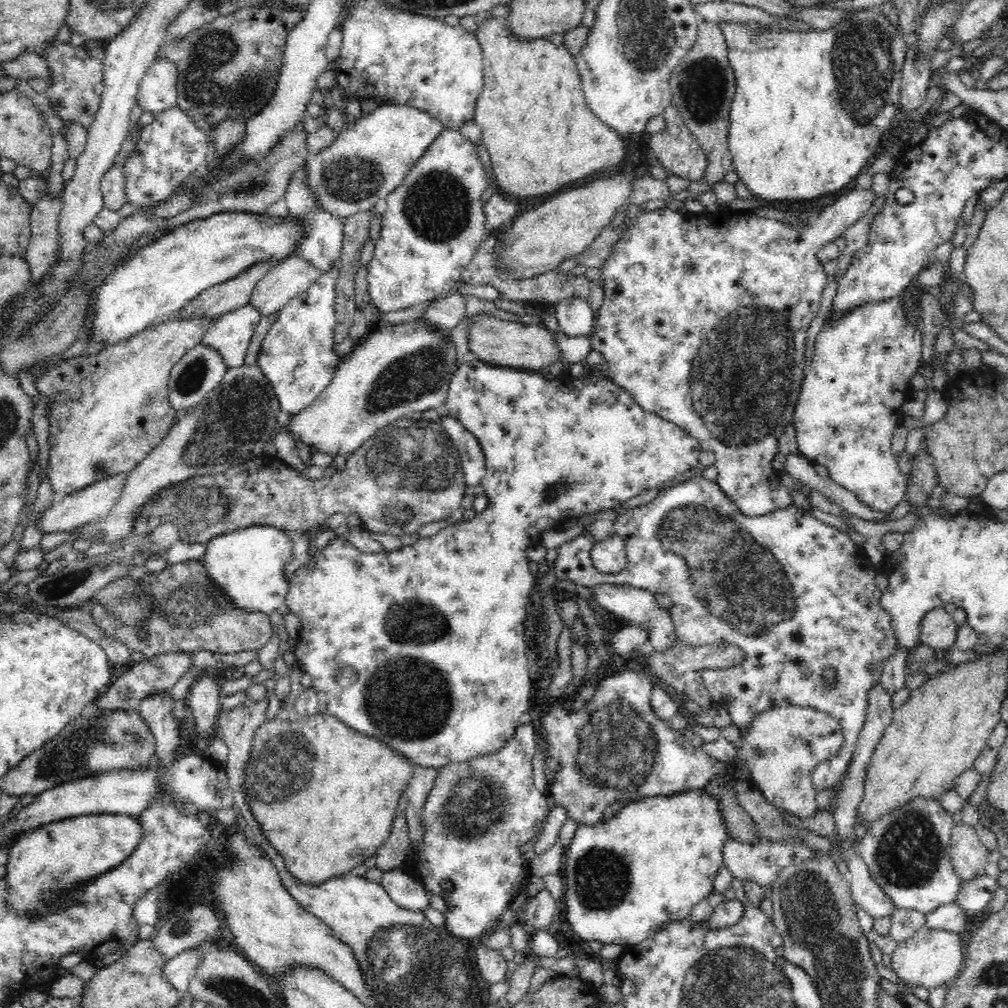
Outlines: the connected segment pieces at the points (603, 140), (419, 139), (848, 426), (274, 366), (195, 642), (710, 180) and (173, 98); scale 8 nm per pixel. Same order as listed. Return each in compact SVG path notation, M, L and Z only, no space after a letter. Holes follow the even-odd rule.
M500 18L482 20L475 36L484 57L484 87L473 120L482 129L481 142L489 152L493 183L499 191L520 200L544 196L564 191L566 186L586 180L586 176L610 174L622 168L628 154L626 142L621 133L606 126L589 109L575 57L564 43L556 45L548 37L520 40Z
M382 104L367 115L360 115L351 125L346 123L334 141L307 162L306 184L315 194L317 204L334 216L346 218L360 211L373 210L374 205L396 190L410 169L424 156L428 147L441 135L445 126L424 110L408 105Z
M899 297L884 300L884 302L866 302L862 306L854 307L854 310L847 311L839 319L834 319L822 326L815 340L815 351L810 362L805 370L804 380L802 382L800 394L795 406L793 414L793 425L797 432L797 444L799 453L805 458L808 458L814 465L821 465L828 470L828 477L834 482L842 485L850 493L854 493L862 503L866 506L880 511L882 513L892 513L900 502L905 500L907 494L907 478L899 470L897 457L892 454L892 439L894 430L902 426L901 419L903 414L901 406L909 399L909 394L912 391L910 378L914 374L918 374L918 368L923 366L922 363L922 334L917 328L913 328L908 324L904 311L902 311L902 300Z
M333 268L293 298L277 313L275 321L263 340L257 364L270 381L282 412L295 415L304 410L330 384L341 359L334 351L336 328L335 286L338 271Z
M188 560L168 566L162 572L152 572L137 581L148 596L150 614L146 614L144 629L122 624L105 606L95 604L93 621L100 630L126 644L130 651L140 651L145 659L172 651L194 653L209 650L215 654L232 654L242 650L261 649L274 632L267 614L242 612L212 581L202 561ZM146 628L146 629L145 629Z
M702 21L694 46L674 68L670 77L670 89L673 105L682 117L686 128L702 145L706 158L707 169L701 182L710 186L724 181L724 176L733 170L733 160L729 151L730 111L732 100L737 92L734 69L728 61L728 45L719 24Z
M157 56L142 77L138 105L146 119L177 105L178 67L170 59Z

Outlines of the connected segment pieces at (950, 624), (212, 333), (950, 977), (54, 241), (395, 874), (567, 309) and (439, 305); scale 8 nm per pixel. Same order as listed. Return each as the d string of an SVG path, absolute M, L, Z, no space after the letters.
M944 606L936 607L926 613L920 626L920 640L930 648L940 652L946 651L954 642L959 626Z
M251 304L230 310L211 322L201 343L215 348L229 368L244 366L252 335L261 314Z
M928 926L919 930L908 941L898 944L891 955L892 970L900 981L926 989L949 986L963 970L966 938L963 934L950 933L948 930L932 930Z
M46 192L44 201L36 202L30 214L31 239L24 254L30 265L31 280L40 280L49 272L60 248L59 216L63 202Z
M403 868L386 871L381 885L390 895L390 899L401 908L424 911L431 907L430 897L423 882Z
M572 297L556 304L558 324L568 336L588 336L593 332L597 313L584 297Z
M459 292L449 293L448 296L436 300L425 310L422 321L425 320L446 330L453 329L467 314L463 296Z

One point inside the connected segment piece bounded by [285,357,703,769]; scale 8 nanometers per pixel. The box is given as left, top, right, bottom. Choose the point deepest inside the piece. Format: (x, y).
(434, 632)

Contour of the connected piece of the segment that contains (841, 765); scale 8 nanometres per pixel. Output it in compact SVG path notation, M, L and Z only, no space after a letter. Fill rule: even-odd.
M700 477L692 480L686 480L676 484L673 488L662 491L654 500L648 504L640 505L624 511L616 520L614 520L614 534L618 535L625 544L627 554L626 567L618 573L602 574L594 569L591 560L591 550L595 543L590 534L576 536L572 540L561 544L557 550L557 558L554 564L557 581L570 580L575 584L582 586L596 586L596 584L615 584L628 585L637 589L644 589L651 593L663 594L665 600L670 602L670 614L674 627L676 627L676 641L684 641L690 645L702 646L709 644L738 645L745 654L744 662L736 664L732 668L724 670L702 670L701 675L705 682L705 687L710 691L714 707L726 709L730 713L734 726L740 730L740 734L745 733L749 724L755 720L758 714L770 710L770 708L782 708L782 706L802 706L804 708L814 708L818 711L828 713L832 718L836 718L841 724L844 736L844 742L840 748L840 753L830 756L827 760L820 761L812 772L812 785L816 792L833 788L836 782L839 782L844 776L853 752L858 742L858 735L861 733L865 723L866 710L868 710L868 693L875 684L880 681L884 662L896 652L904 650L897 641L894 627L891 623L891 616L881 605L882 591L876 587L875 577L879 571L872 565L866 551L863 547L856 545L848 533L840 531L834 526L830 526L816 519L808 511L800 510L794 504L786 509L776 510L760 516L748 516L742 514L720 488L716 481L706 480ZM832 672L834 682L826 681L824 674Z

